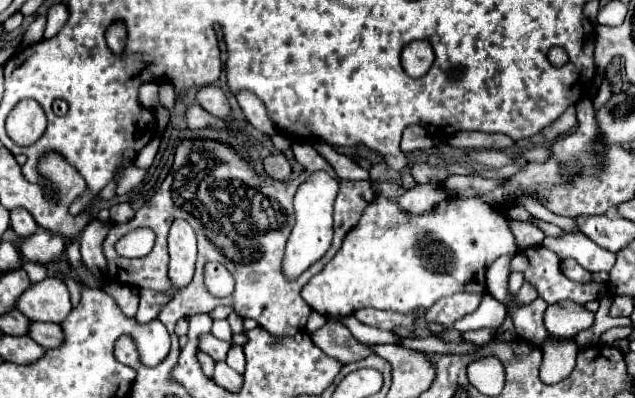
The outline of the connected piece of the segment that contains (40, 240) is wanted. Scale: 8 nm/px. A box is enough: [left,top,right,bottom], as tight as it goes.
[20,231,66,263]

